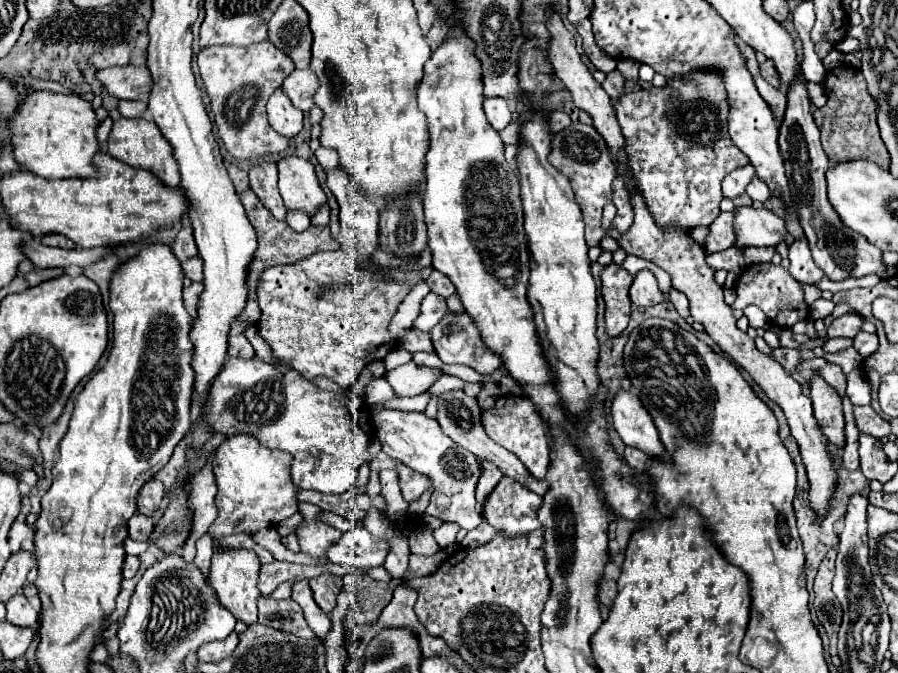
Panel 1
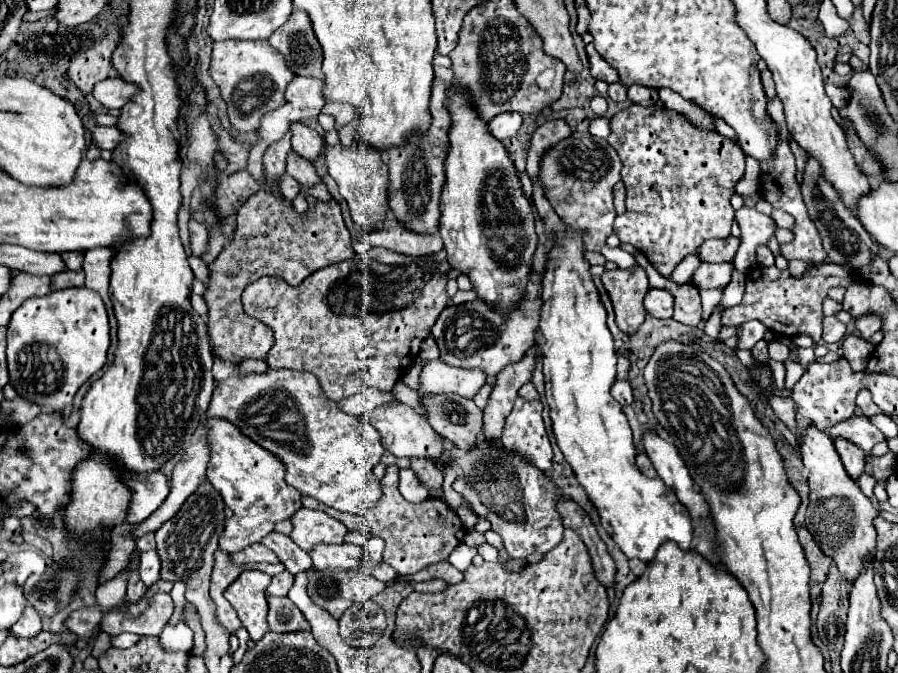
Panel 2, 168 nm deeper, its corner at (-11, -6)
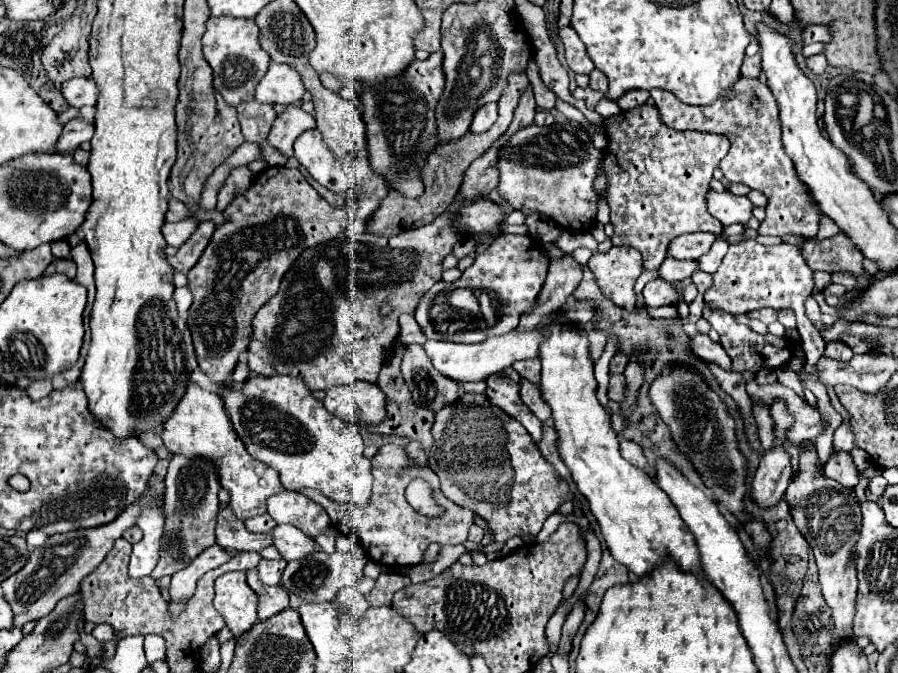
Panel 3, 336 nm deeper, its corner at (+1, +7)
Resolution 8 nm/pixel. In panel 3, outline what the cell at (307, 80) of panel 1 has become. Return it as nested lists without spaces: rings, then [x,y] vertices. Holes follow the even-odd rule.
[[[271,63],[265,77],[257,85],[255,99],[261,103],[269,101],[271,105],[279,103],[287,107],[287,105],[299,103],[303,93],[305,93],[305,87],[299,73],[295,73],[289,65]]]

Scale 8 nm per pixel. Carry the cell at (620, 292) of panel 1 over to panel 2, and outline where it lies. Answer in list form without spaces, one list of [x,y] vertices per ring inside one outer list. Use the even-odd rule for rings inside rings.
[[[641,266],[631,270],[605,270],[601,280],[613,302],[617,326],[625,334],[635,334],[647,314],[643,308],[643,298],[649,290],[645,270]]]

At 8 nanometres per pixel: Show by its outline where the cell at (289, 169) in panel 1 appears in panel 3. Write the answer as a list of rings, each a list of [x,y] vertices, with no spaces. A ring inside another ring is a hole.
[[[289,105],[281,115],[277,115],[277,119],[273,121],[273,127],[267,135],[267,143],[275,149],[279,149],[283,155],[291,157],[293,155],[293,143],[295,139],[313,129],[315,127],[315,119],[313,115],[305,113],[301,107],[297,105]]]

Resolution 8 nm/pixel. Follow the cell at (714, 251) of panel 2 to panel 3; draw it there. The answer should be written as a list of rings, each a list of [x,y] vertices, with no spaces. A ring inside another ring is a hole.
[[[687,233],[679,235],[669,243],[667,255],[673,259],[699,259],[703,253],[707,253],[717,237],[711,233]]]

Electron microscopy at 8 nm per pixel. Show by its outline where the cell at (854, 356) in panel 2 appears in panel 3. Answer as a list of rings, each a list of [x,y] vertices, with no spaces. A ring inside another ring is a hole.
[[[835,341],[835,343],[829,343],[825,347],[823,355],[829,357],[829,359],[835,359],[835,361],[849,361],[853,357],[853,351],[849,347],[845,347],[845,345],[841,345],[841,343]]]

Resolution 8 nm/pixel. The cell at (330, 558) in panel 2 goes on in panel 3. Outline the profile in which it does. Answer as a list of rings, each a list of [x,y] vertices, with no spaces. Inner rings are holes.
[[[277,525],[271,531],[271,537],[273,547],[285,561],[295,561],[315,551],[315,541],[305,533],[301,533],[299,529],[295,529],[293,525]]]

